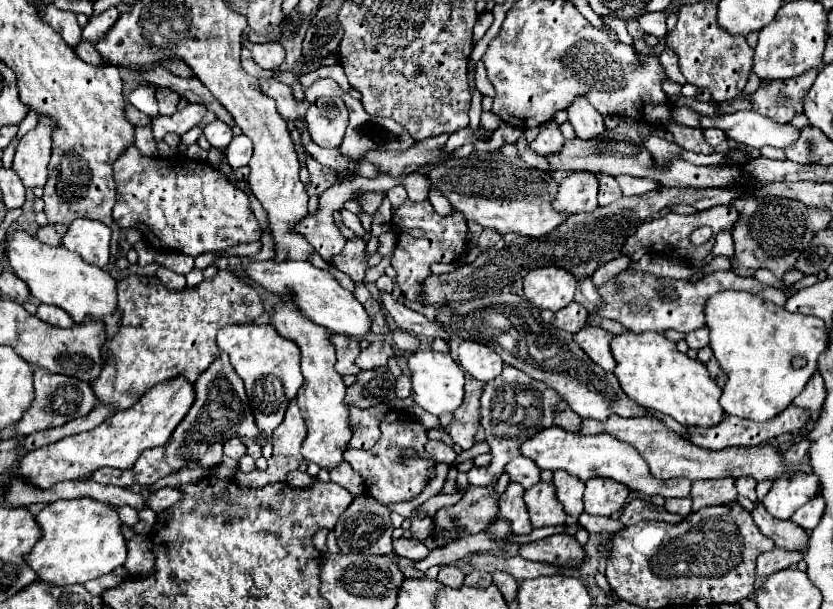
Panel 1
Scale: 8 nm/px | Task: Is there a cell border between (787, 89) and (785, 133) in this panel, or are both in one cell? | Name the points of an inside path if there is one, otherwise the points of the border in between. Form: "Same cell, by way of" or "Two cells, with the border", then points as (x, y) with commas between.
Two cells, with the border (718, 114), (729, 115), (733, 112), (753, 111), (770, 118), (773, 122), (789, 124)

